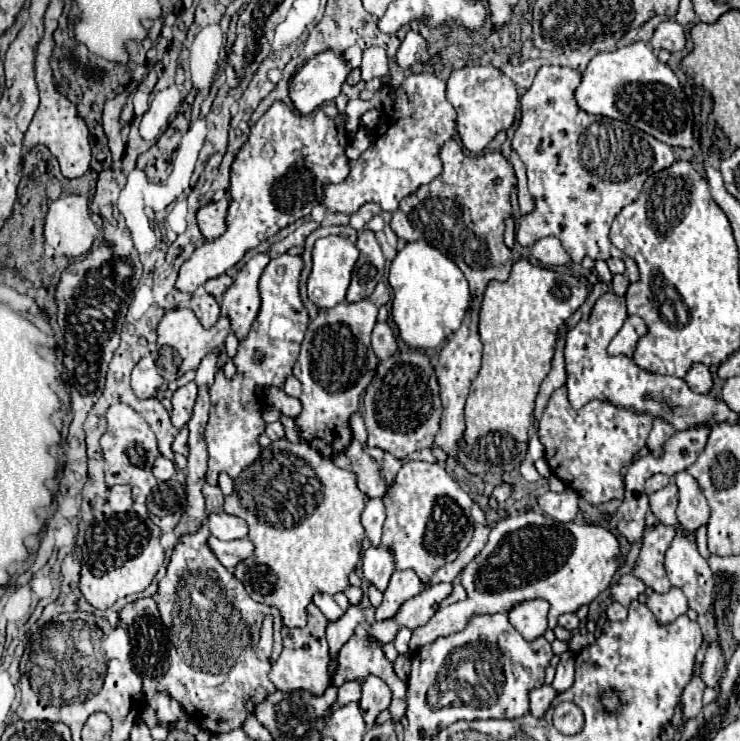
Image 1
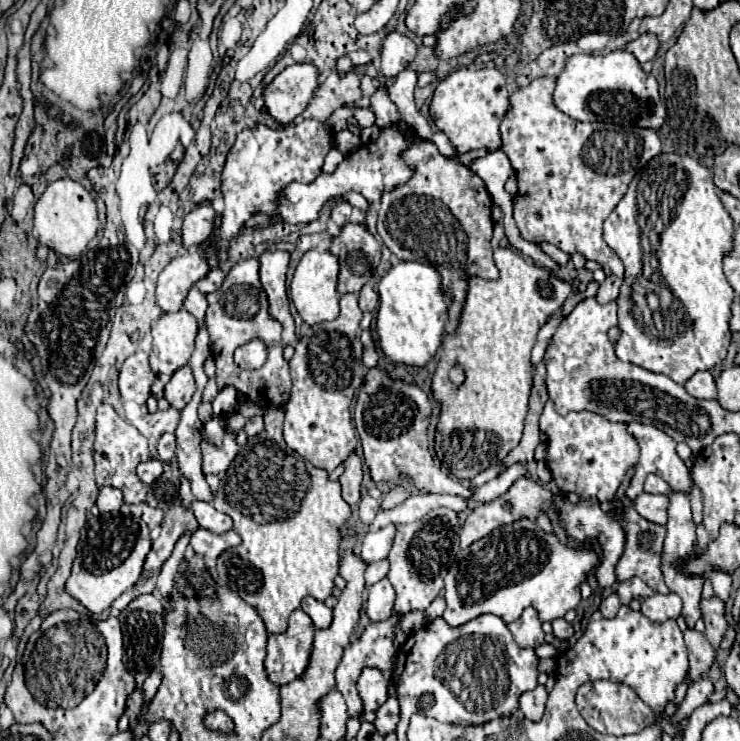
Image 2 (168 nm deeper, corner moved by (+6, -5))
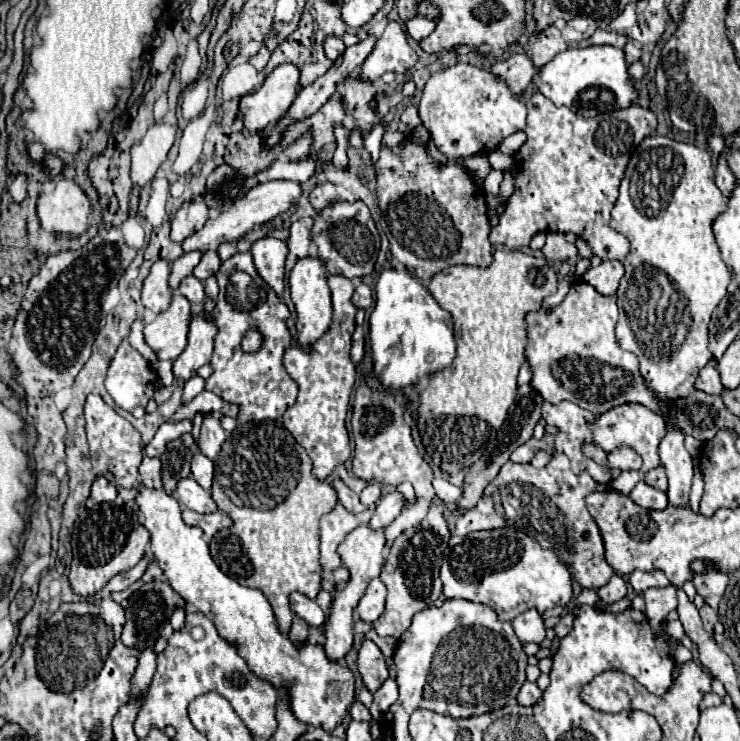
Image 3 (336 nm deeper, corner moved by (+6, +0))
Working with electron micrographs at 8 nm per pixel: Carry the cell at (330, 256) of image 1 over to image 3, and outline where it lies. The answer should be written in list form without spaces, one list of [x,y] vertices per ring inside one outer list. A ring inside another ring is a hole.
[[[303,258],[295,264],[289,276],[289,290],[291,290],[291,300],[297,310],[297,342],[303,348],[309,348],[313,342],[317,342],[331,326],[333,318],[333,306],[331,306],[331,292],[327,286],[327,272],[325,266],[319,258]]]

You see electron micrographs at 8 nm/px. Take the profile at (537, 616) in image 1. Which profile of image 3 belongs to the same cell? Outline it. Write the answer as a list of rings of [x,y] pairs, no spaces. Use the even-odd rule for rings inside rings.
[[[527,610],[523,614],[519,614],[513,620],[513,628],[517,638],[525,644],[525,642],[535,642],[541,644],[545,638],[545,626],[543,626],[543,618],[539,616],[537,610]]]

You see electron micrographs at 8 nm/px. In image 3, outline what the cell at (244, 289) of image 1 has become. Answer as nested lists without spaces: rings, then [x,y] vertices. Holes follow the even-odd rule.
[[[239,252],[225,260],[217,272],[219,282],[219,300],[215,306],[215,322],[217,322],[217,336],[215,336],[215,350],[211,358],[213,374],[205,380],[205,388],[221,396],[225,402],[237,404],[239,422],[249,420],[265,420],[265,418],[281,418],[283,412],[295,402],[297,398],[297,382],[287,374],[283,366],[283,354],[291,346],[291,334],[285,324],[289,318],[289,308],[285,302],[261,280],[261,276],[255,270],[251,252]],[[237,272],[245,272],[253,278],[257,284],[257,294],[253,298],[247,298],[243,302],[229,298],[229,278]],[[249,328],[257,328],[263,336],[263,344],[257,352],[249,354],[241,348],[241,338]]]

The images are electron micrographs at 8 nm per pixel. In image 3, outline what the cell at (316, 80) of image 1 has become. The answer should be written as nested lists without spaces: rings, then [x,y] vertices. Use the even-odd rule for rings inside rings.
[[[295,64],[277,66],[263,86],[239,100],[239,118],[247,132],[259,132],[269,124],[277,124],[297,96],[299,68]]]

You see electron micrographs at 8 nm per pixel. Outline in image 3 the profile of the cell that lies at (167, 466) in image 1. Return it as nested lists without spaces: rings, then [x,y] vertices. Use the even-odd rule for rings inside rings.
[[[143,458],[141,466],[139,466],[139,474],[145,486],[149,488],[163,488],[161,484],[161,460],[159,458]]]

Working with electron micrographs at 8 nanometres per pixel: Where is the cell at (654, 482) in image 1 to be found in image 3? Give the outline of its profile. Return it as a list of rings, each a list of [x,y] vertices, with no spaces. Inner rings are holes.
[[[659,466],[659,468],[655,468],[655,470],[649,470],[649,472],[645,472],[645,478],[643,478],[649,486],[653,486],[653,488],[657,488],[657,490],[663,490],[665,492],[665,488],[667,488],[667,476],[665,476],[665,470]]]

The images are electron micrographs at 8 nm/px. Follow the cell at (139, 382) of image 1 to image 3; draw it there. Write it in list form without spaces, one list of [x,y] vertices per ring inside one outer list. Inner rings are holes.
[[[123,340],[115,356],[111,358],[111,364],[107,368],[107,378],[105,378],[107,392],[115,400],[115,404],[127,412],[133,412],[135,406],[147,406],[147,402],[154,396],[157,380],[157,374],[149,362],[127,340]]]

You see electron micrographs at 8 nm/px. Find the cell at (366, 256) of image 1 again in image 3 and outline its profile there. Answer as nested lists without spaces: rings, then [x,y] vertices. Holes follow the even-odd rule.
[[[333,202],[317,212],[311,238],[317,244],[317,258],[323,262],[329,274],[343,274],[347,278],[363,278],[373,272],[379,252],[379,232],[369,214],[365,202]]]

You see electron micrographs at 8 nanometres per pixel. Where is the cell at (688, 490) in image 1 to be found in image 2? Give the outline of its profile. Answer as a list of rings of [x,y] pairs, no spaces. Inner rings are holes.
[[[629,423],[627,431],[637,439],[641,449],[641,467],[645,473],[663,477],[671,491],[691,493],[691,475],[687,465],[675,453],[675,441],[653,425]]]

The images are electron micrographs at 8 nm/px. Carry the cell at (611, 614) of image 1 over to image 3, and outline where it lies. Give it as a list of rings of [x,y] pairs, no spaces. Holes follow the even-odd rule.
[[[613,574],[611,580],[599,588],[599,598],[605,604],[613,604],[613,602],[621,600],[625,594],[627,594],[627,582],[619,574]]]

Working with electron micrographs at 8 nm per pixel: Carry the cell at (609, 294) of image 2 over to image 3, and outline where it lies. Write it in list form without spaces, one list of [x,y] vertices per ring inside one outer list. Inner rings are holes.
[[[607,260],[597,268],[589,268],[581,278],[589,282],[601,294],[615,294],[623,276],[623,264],[619,260]]]

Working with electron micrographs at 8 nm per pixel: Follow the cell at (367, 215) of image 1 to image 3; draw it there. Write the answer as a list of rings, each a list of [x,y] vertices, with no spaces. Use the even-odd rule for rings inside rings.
[[[325,182],[325,184],[317,184],[311,192],[309,192],[309,202],[315,210],[321,210],[325,208],[327,204],[339,200],[339,194],[335,192],[333,184],[331,182]]]

